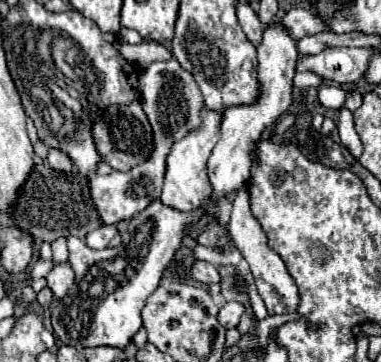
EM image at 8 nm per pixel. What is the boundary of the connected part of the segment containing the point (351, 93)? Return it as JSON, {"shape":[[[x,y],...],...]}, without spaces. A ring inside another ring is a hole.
{"shape":[[[347,89],[347,99],[345,99],[345,109],[349,109],[351,113],[355,111],[355,109],[359,109],[361,107],[361,103],[363,103],[363,97],[361,97],[361,93],[357,91],[357,89]]]}

